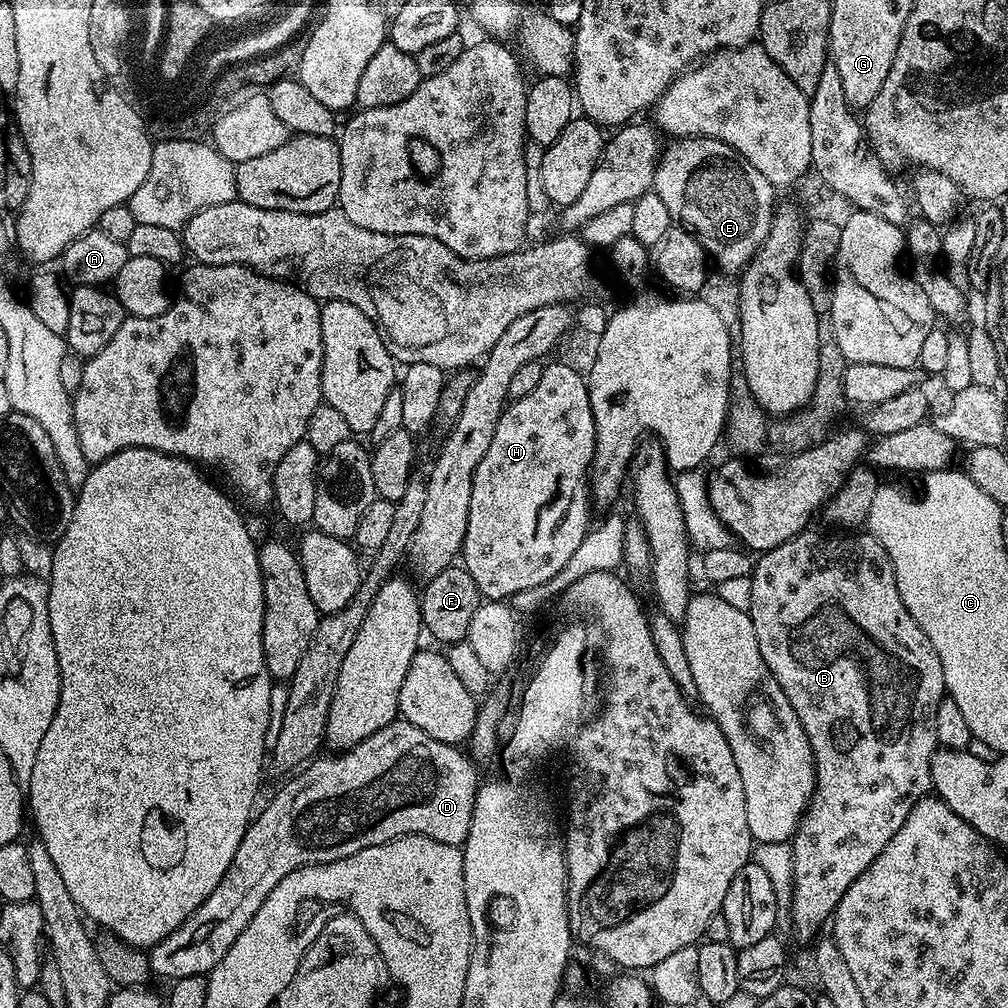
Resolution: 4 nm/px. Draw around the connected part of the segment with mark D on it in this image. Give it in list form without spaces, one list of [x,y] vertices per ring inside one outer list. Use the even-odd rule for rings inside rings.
[[[397,718],[390,726],[382,726],[382,730],[370,734],[370,738],[332,755],[336,757],[321,755],[299,774],[285,779],[288,781],[273,794],[272,801],[264,809],[261,807],[255,813],[246,834],[242,834],[234,862],[230,862],[226,874],[222,874],[222,882],[214,886],[214,894],[210,894],[210,898],[206,898],[206,902],[202,902],[202,906],[198,906],[198,910],[178,926],[178,930],[152,945],[148,961],[153,973],[157,977],[165,976],[168,982],[191,976],[207,977],[214,966],[226,958],[226,950],[234,946],[238,934],[250,926],[250,918],[254,918],[258,906],[270,898],[270,890],[274,890],[274,886],[294,870],[350,858],[350,854],[358,854],[358,850],[389,844],[400,836],[425,836],[443,844],[463,845],[474,818],[478,779],[477,765],[460,751],[459,747],[430,738],[430,734],[418,730],[418,726],[409,720]]]

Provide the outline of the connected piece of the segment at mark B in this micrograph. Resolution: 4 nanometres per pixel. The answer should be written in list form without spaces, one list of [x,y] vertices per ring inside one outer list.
[[[805,530],[794,538],[782,542],[782,546],[774,546],[774,550],[763,553],[755,561],[751,572],[752,589],[750,590],[750,606],[747,608],[749,618],[754,622],[754,634],[758,638],[758,650],[762,654],[765,666],[774,674],[778,686],[782,686],[782,694],[794,706],[794,714],[798,714],[798,722],[806,730],[806,738],[810,742],[812,757],[816,763],[816,789],[812,791],[812,801],[796,835],[790,841],[790,851],[794,862],[794,882],[792,883],[792,932],[800,940],[817,939],[820,927],[831,921],[838,902],[846,890],[886,850],[886,842],[898,834],[902,822],[906,822],[906,814],[925,796],[933,791],[932,787],[932,755],[936,753],[936,707],[946,695],[942,662],[938,662],[938,654],[926,638],[922,626],[914,622],[910,610],[900,597],[898,581],[894,574],[894,566],[886,554],[886,550],[871,534],[865,536],[823,536],[820,532]]]

